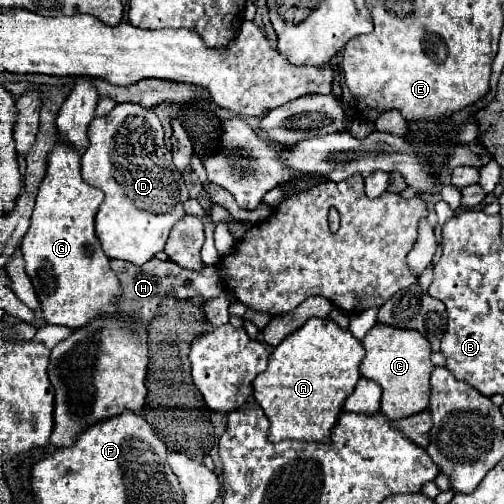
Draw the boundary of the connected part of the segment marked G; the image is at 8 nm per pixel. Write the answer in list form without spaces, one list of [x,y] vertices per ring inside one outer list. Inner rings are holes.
[[[55,143],[37,193],[29,231],[21,241],[25,273],[39,297],[43,319],[51,325],[69,327],[71,331],[85,327],[95,317],[117,317],[123,323],[129,319],[129,315],[117,307],[121,285],[95,235],[93,223],[103,201],[103,191],[83,181],[79,159],[79,151],[69,143]]]

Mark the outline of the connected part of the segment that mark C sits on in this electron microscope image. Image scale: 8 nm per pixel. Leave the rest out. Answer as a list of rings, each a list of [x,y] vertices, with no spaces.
[[[377,323],[361,341],[365,347],[365,357],[361,363],[361,375],[373,379],[381,385],[381,413],[387,419],[403,419],[425,411],[429,405],[431,393],[431,345],[415,329],[395,329],[389,325]]]

